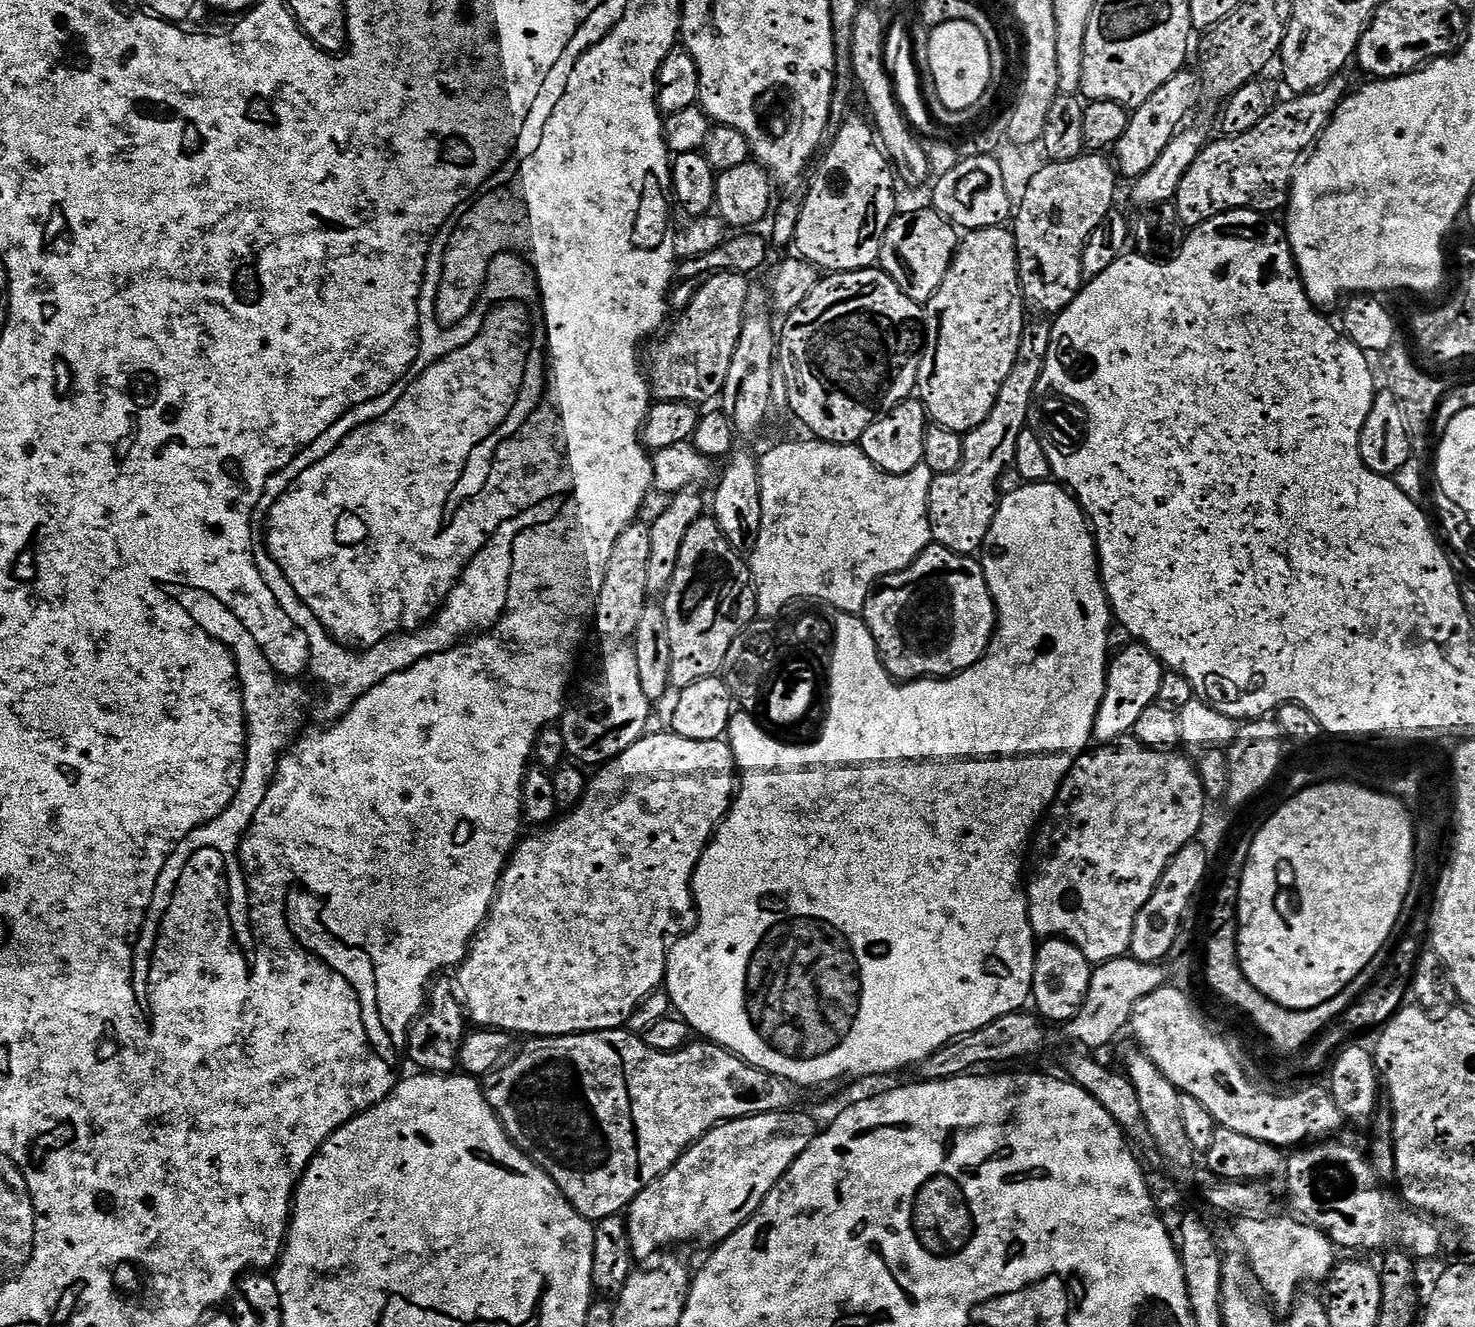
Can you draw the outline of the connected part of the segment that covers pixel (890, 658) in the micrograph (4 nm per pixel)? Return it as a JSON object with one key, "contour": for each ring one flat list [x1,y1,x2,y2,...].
{"contour":[[938,543,929,544,926,551,906,570,883,576,876,581,872,595,864,603,864,624,876,643,884,669,897,682,947,678,974,666,984,657,996,631,996,604,986,586,984,568,979,559,959,556]]}

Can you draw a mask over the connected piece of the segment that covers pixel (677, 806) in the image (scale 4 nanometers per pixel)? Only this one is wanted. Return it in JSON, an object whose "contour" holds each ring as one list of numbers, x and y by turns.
{"contour":[[671,730,665,732,653,731,651,734,641,736,638,742,634,742,632,746,624,752,618,754,608,763,604,764,599,769,600,772,596,777,587,781,587,788,584,791,584,796,580,803,571,809,567,814,561,815,541,836,532,836,529,840,521,839,517,843,513,853,508,858,507,864,504,866,504,874,500,878,500,883,496,890,495,901,489,911,488,919,484,922,484,927,476,933,468,950,468,955,464,957,464,963,459,965,458,973,460,972,460,984,458,980,458,992,462,997,462,1003,466,1009,467,1015,470,1017,473,1025,480,1028,494,1028,501,1032,515,1034,515,1032,525,1032,525,1037,539,1038,542,1036,577,1036,579,1032,605,1032,611,1028,624,1028,627,1025,627,1020,632,1015,637,1015,638,1009,643,1005,644,1001,649,996,657,991,656,988,665,983,664,972,668,968,668,950,670,941,673,938,685,936,688,932,696,929,696,901,692,899,692,876,696,873,696,867,700,861,700,855,704,853,704,849,708,846,708,841,712,839,713,832,716,831,721,820,728,814,728,809,732,806,734,793,738,788,738,769,736,766,736,759,732,753,732,746,727,739,721,738,719,740,691,740,690,738,682,738,678,733]]}

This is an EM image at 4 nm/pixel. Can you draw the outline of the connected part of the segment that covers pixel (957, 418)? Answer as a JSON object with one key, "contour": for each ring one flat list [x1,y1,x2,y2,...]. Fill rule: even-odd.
{"contour":[[1007,227,999,228,977,228,969,231,968,236,959,241,956,249,956,257,952,259,950,270,946,274,946,278,942,278,942,286,938,286,938,290,932,295,932,299,926,305,926,339,924,342,924,350,920,353,920,369,916,375,916,386,918,389,918,399,924,406,924,411,928,413,932,424,941,424,946,430,967,434,970,430,974,430,978,426,982,426,982,422,986,422,986,418,990,414,990,410,994,410,994,402,1000,393,1002,382,1006,382,1006,378,1010,374,1010,370,1014,366,1014,362,1018,358,1018,350,1020,349,1020,339,1024,333,1024,325,1026,323,1026,305,1024,295,1020,289,1020,271,1018,271,1018,250,1016,249,1016,237,1011,231,1007,232]]}

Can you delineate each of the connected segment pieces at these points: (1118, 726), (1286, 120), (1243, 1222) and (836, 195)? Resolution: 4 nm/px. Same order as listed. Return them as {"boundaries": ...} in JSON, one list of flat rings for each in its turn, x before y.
{"boundaries":[[[1128,642,1128,645,1117,656,1115,653,1108,665,1108,681,1102,698,1102,706,1096,715,1096,725,1092,731,1093,737,1097,741,1107,742,1129,735,1134,722,1138,722,1142,710,1157,703,1159,687,1165,671,1160,659,1145,644]],[[1341,74,1313,92,1293,95,1285,104,1277,103,1266,118,1246,134,1213,139,1205,146,1190,170,1186,170,1176,191,1174,203,1185,229,1197,228,1218,214,1236,208,1251,208,1265,214,1276,214,1272,212,1283,209,1289,203,1292,177,1302,157,1320,139,1336,108,1349,95,1346,77]],[[1272,1216,1269,1220,1240,1218,1235,1221,1239,1247,1248,1267,1264,1288,1265,1297,1270,1298,1277,1309,1283,1310,1291,1309,1296,1303,1300,1284,1307,1280,1327,1281,1338,1260,1337,1249,1325,1232,1319,1232,1313,1224,1288,1216]],[[849,115,844,121,844,125,834,133,831,137,830,143,827,145,826,151,823,153,824,161,820,165,815,165,816,173,812,176,812,189,809,190,805,196,802,196,802,207,800,210,800,221,796,227,796,238,794,241,794,248,797,248,799,255,807,260,809,264,815,264,817,269,823,270,825,273,831,274,833,272,853,272,854,270,862,270,863,268,871,268,880,259,880,244,884,240,886,230,890,226,892,217,897,215,898,207,896,208,896,192,892,189,892,180,894,181,894,169,881,145,878,143,878,137,874,131,873,125,869,123,863,115,855,116]]]}

